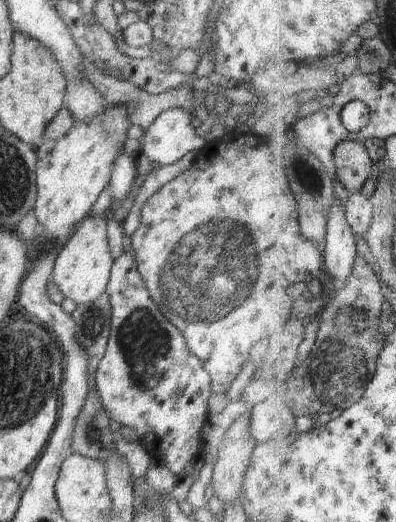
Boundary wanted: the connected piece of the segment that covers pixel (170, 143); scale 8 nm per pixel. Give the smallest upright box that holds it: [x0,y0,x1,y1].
[141,109,208,166]

